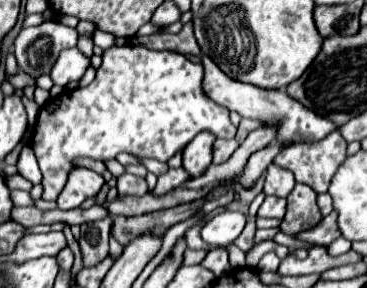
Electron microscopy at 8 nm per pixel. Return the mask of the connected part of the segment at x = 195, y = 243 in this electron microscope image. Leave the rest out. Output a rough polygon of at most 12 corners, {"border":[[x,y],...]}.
{"border":[[197,210],[193,216],[199,218],[193,228],[183,234],[187,249],[215,249],[205,243],[200,236],[205,222],[203,210]]}

